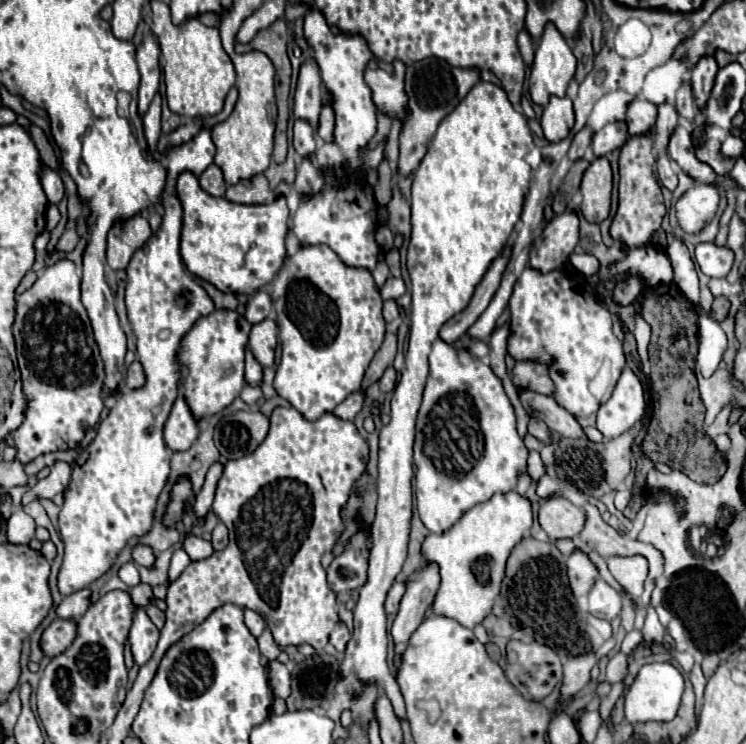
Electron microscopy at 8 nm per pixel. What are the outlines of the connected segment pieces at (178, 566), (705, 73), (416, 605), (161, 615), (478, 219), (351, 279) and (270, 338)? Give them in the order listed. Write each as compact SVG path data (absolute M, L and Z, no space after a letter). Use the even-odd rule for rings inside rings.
M176 550L172 556L172 564L170 564L170 580L178 578L188 564L190 564L190 556L184 550Z
M700 56L698 64L692 70L692 88L694 88L694 98L696 104L702 106L714 86L714 76L718 72L718 64L714 56Z
M436 564L418 568L416 578L408 580L406 594L400 602L398 616L390 630L390 634L394 638L394 670L392 670L394 676L398 676L398 664L402 664L402 652L406 652L406 644L408 644L410 636L414 634L414 630L422 622L422 618L426 616L428 608L432 606L438 584L440 584L440 576L438 576Z
M150 604L147 606L145 608L145 612L151 618L152 622L154 622L155 626L161 630L165 623L165 613L158 609L155 604Z
M478 82L470 92L468 96L440 122L430 146L428 146L428 152L426 156L422 158L422 164L416 168L414 172L414 182L412 182L411 187L411 197L410 197L410 207L411 207L411 236L410 242L407 249L407 269L410 272L410 294L412 294L412 324L410 324L410 344L408 344L408 354L406 354L406 368L402 370L402 376L400 376L400 382L394 390L394 396L392 396L392 420L390 424L382 426L380 430L380 460L378 460L378 508L376 508L376 520L372 524L372 532L370 532L370 554L368 554L368 580L366 584L360 588L360 598L358 598L358 604L354 608L354 632L352 632L352 640L348 642L346 646L346 652L348 656L342 660L340 664L340 676L344 678L348 672L354 672L360 680L364 687L371 685L376 685L378 688L382 688L386 692L386 696L390 698L392 706L394 706L394 714L398 716L398 720L406 720L406 706L404 706L404 698L400 694L400 688L398 684L394 682L394 676L386 664L386 646L388 646L388 628L386 628L386 610L384 610L384 600L386 600L386 594L394 582L394 578L400 574L402 570L402 564L406 560L406 554L408 554L408 540L410 540L410 524L412 524L412 476L414 476L414 464L412 464L412 444L414 444L414 424L416 424L416 414L418 414L418 408L420 408L420 402L422 402L422 392L424 392L424 386L426 386L426 378L428 378L428 354L430 354L430 348L432 348L432 342L438 338L438 332L440 328L452 318L456 316L458 312L462 312L472 294L474 294L474 288L478 286L478 282L482 280L484 272L488 270L488 266L492 264L492 260L502 252L502 248L506 246L508 238L512 236L512 230L516 226L516 222L520 220L520 214L522 214L522 204L524 204L524 198L526 198L526 192L530 188L530 166L526 164L524 156L534 148L534 142L532 142L532 134L530 134L530 128L528 128L528 120L524 114L520 114L508 100L506 92L490 82Z
M324 244L300 248L286 260L284 268L272 280L272 298L278 314L278 330L282 342L280 362L276 366L274 388L308 420L318 420L324 412L332 412L348 394L360 388L364 372L378 352L386 334L382 318L382 298L374 278L366 268L348 268Z
M270 318L252 326L248 346L262 366L274 366L276 362L276 346L278 346L276 334L278 334L276 324Z

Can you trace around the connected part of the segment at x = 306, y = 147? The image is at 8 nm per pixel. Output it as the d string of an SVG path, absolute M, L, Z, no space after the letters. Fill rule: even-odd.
M294 120L294 138L292 144L300 156L312 156L316 150L316 136L314 128L306 124L306 120Z

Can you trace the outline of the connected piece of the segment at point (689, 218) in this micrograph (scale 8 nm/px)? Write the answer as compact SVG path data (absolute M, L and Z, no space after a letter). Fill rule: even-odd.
M696 184L692 186L678 202L676 202L676 212L678 212L678 222L682 230L696 234L700 232L702 226L706 226L720 202L720 192L714 188L714 184Z

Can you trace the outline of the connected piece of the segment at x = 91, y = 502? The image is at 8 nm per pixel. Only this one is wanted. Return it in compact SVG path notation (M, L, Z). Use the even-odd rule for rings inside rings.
M202 128L190 142L172 148L168 154L168 184L162 194L164 204L164 220L158 230L130 260L126 274L126 308L128 318L132 322L134 334L136 334L136 350L138 358L144 366L146 374L146 386L140 390L126 390L112 406L110 414L102 420L96 438L90 442L90 446L76 458L72 464L72 480L64 492L64 504L58 514L58 530L64 542L64 562L58 574L58 588L64 596L78 592L92 582L96 582L102 574L106 574L120 550L132 540L140 538L150 532L154 524L154 510L160 492L164 490L168 476L170 476L170 456L164 446L162 428L170 414L170 408L178 396L178 380L180 380L180 368L176 364L176 352L180 346L180 338L192 328L192 324L210 314L214 310L214 304L210 296L204 292L202 286L198 286L190 274L184 270L180 260L180 230L182 230L182 206L176 198L176 178L180 172L192 172L200 176L214 160L214 142L210 138L210 130Z

